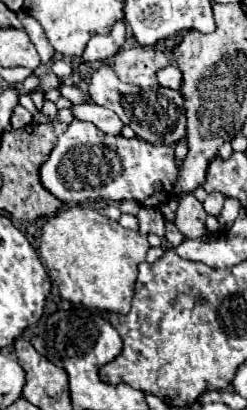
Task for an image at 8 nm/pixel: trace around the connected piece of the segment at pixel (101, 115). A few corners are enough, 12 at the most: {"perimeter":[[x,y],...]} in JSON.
{"perimeter":[[97,103],[73,105],[77,119],[105,135],[121,135],[121,119]]}

